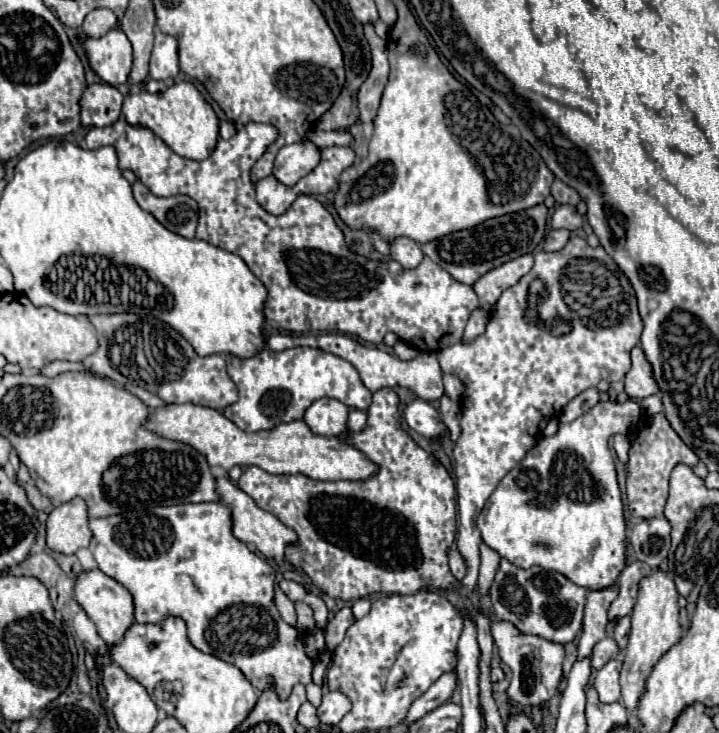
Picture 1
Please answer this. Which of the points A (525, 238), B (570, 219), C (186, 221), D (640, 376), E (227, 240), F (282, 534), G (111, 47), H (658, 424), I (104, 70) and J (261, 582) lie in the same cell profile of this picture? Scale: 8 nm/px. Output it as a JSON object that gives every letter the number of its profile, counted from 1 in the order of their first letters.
{"A":1,"B":2,"C":3,"D":4,"E":5,"F":6,"G":7,"H":8,"I":7,"J":9}

